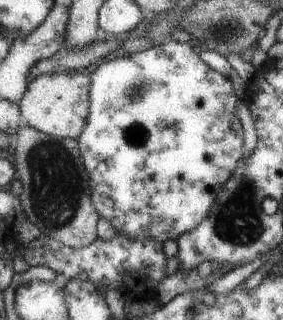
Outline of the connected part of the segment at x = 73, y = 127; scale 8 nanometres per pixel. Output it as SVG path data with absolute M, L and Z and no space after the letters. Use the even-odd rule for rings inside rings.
M91 70L66 72L63 74L42 74L34 78L19 104L25 125L38 128L41 132L62 138L79 138L88 121L91 104L89 89Z

